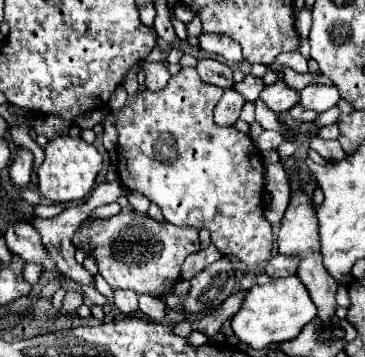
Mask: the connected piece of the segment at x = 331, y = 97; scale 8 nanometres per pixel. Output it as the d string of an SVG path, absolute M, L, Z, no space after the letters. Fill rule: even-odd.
M311 83L299 91L299 103L305 109L311 109L317 113L331 109L333 105L337 105L337 101L339 101L339 91L335 87L329 87L329 85Z

